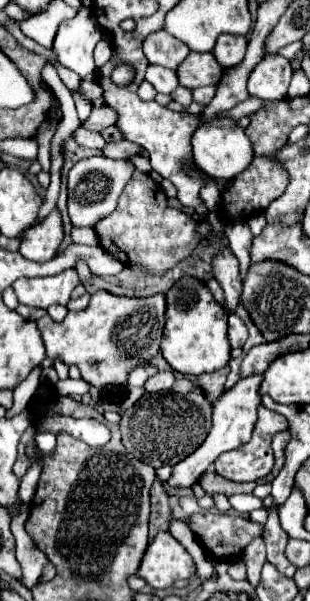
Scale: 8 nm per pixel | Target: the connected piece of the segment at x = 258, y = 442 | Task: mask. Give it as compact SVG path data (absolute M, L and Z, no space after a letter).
M259 406L253 438L241 448L221 454L215 462L215 470L233 482L253 482L267 476L273 468L271 438L281 430L287 430L287 420L281 414Z

